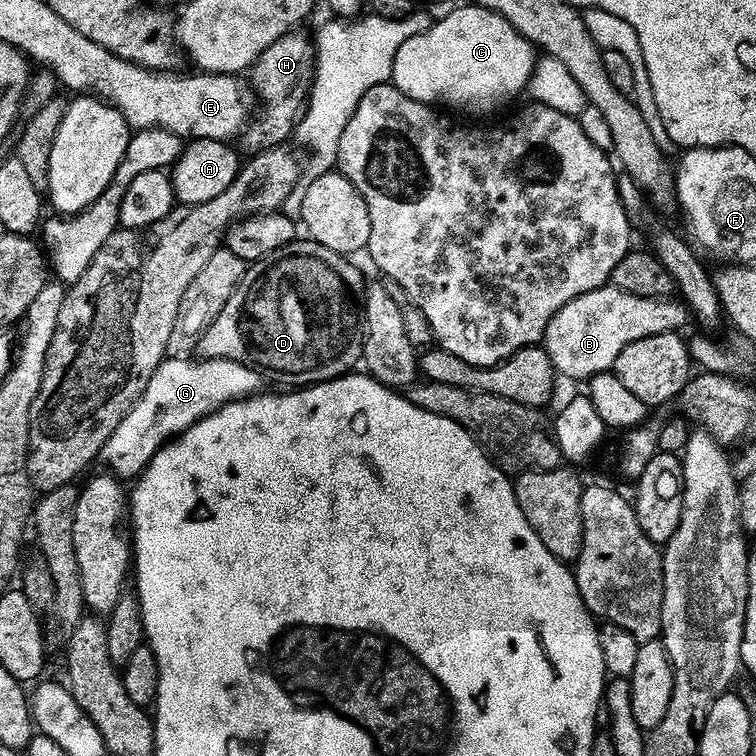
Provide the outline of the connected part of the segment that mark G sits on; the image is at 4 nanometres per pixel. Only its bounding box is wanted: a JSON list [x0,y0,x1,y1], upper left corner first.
[99,356,265,482]

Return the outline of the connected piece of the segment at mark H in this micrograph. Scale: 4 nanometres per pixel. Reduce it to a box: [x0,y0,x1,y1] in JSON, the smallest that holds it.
[240,30,315,154]

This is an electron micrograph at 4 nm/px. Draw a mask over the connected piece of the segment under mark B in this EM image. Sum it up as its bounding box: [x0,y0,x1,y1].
[542,284,690,382]

